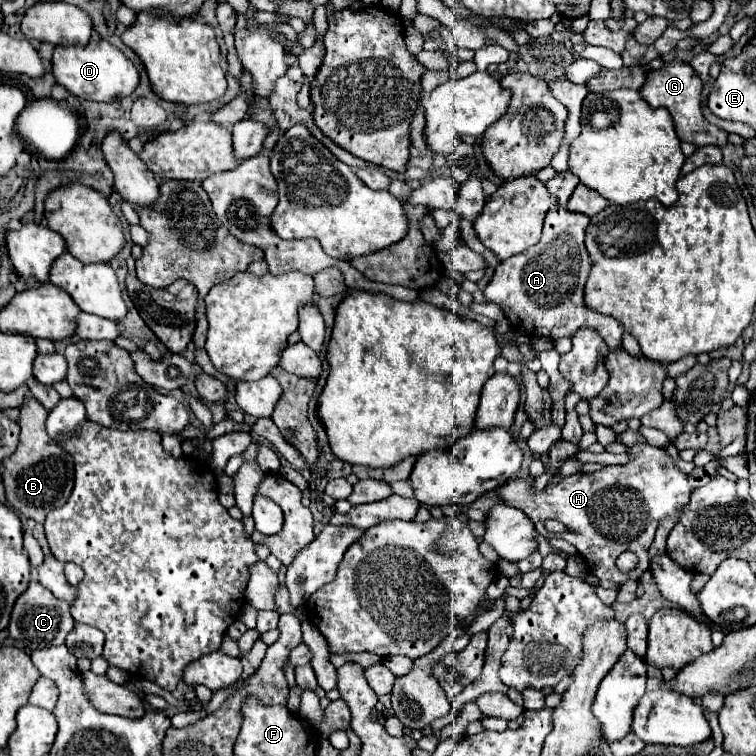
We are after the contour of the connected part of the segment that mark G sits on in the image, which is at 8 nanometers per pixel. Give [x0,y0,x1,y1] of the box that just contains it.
[640,61,728,147]

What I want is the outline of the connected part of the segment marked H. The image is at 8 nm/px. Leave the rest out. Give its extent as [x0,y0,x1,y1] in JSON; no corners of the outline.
[498,443,692,585]

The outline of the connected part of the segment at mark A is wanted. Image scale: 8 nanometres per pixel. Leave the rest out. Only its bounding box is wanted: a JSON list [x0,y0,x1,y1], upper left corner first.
[484,207,624,351]

